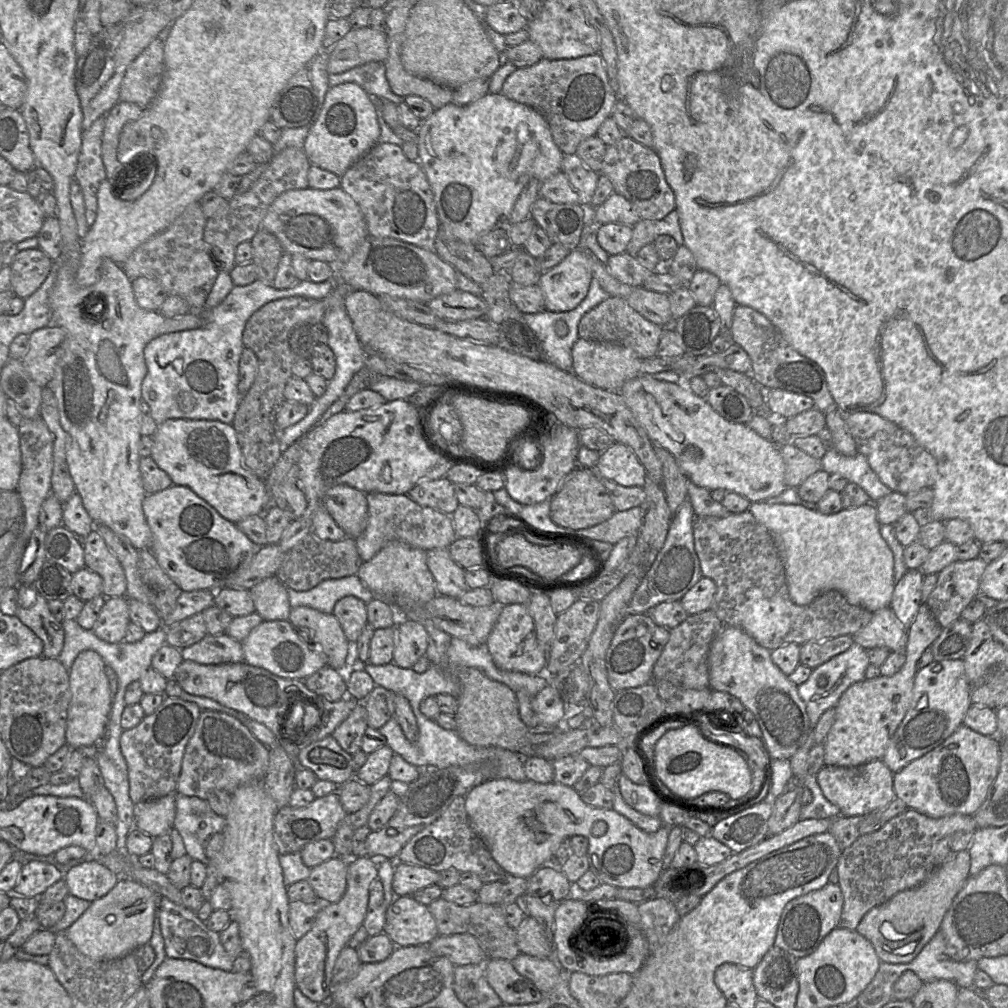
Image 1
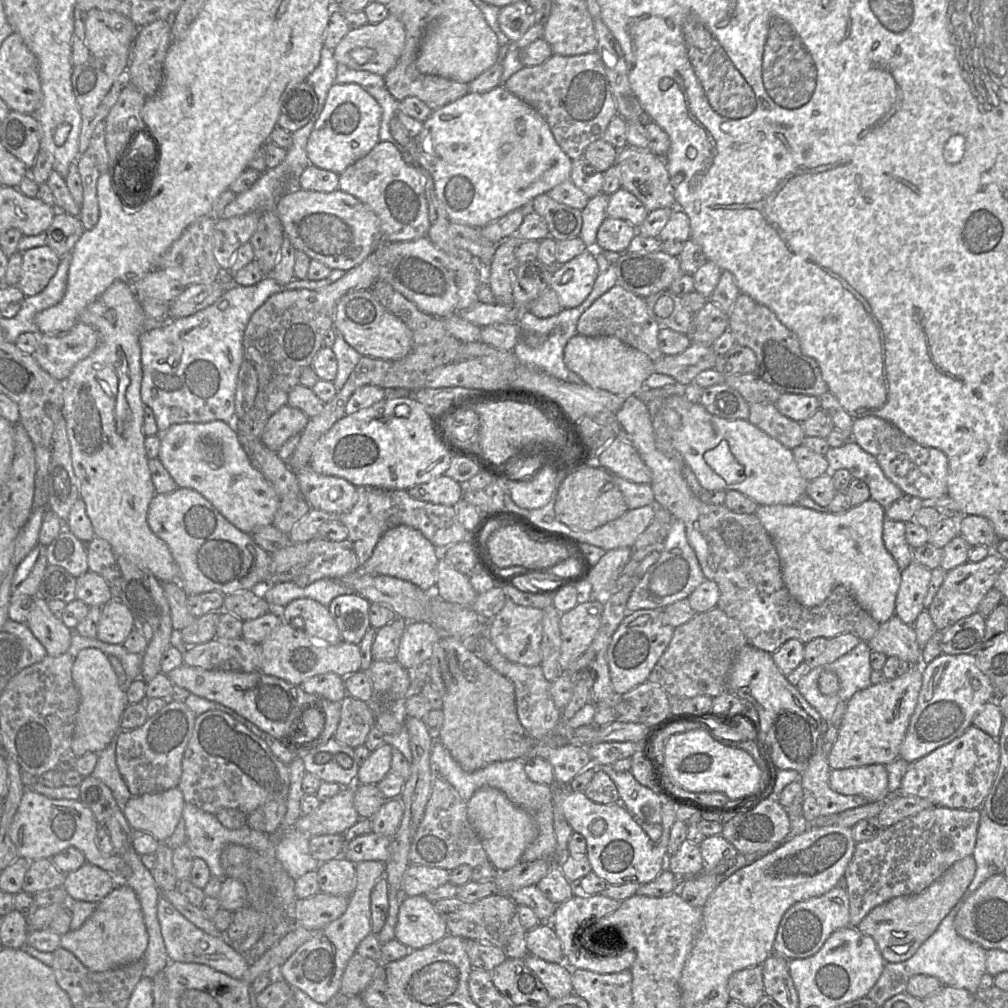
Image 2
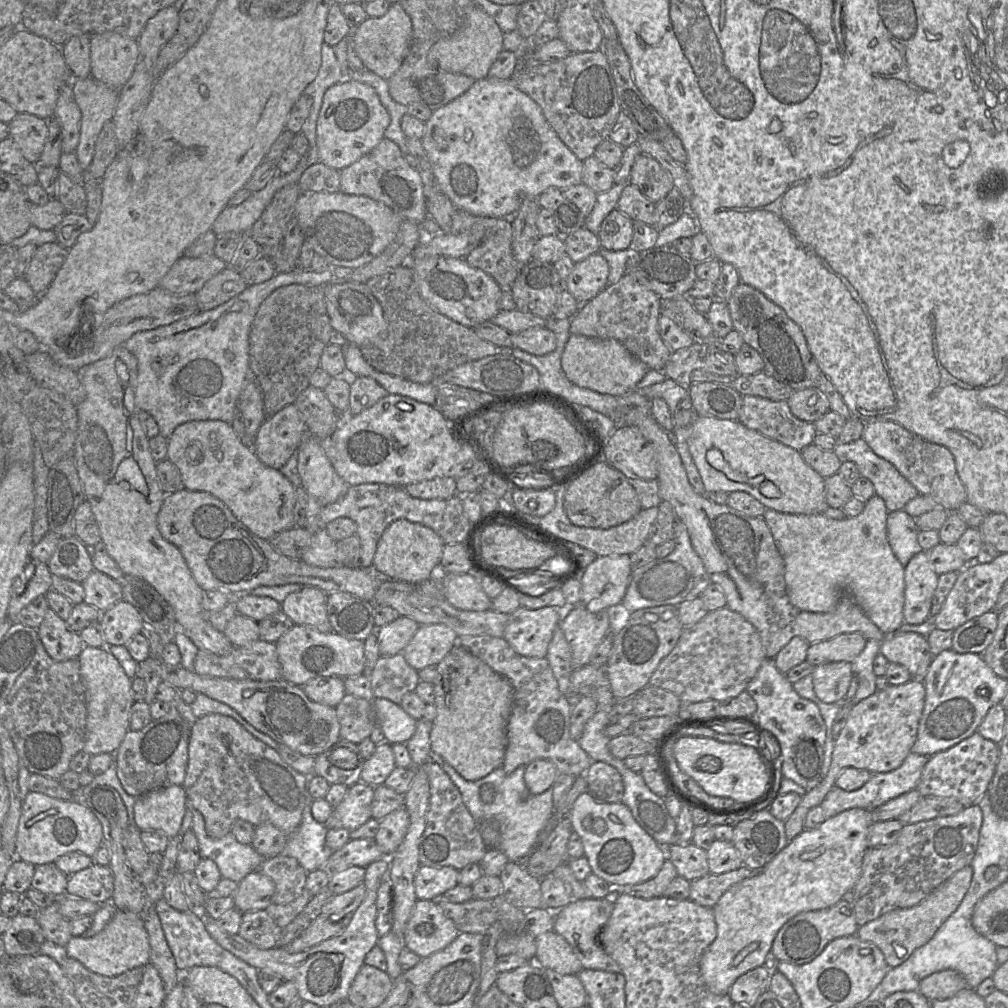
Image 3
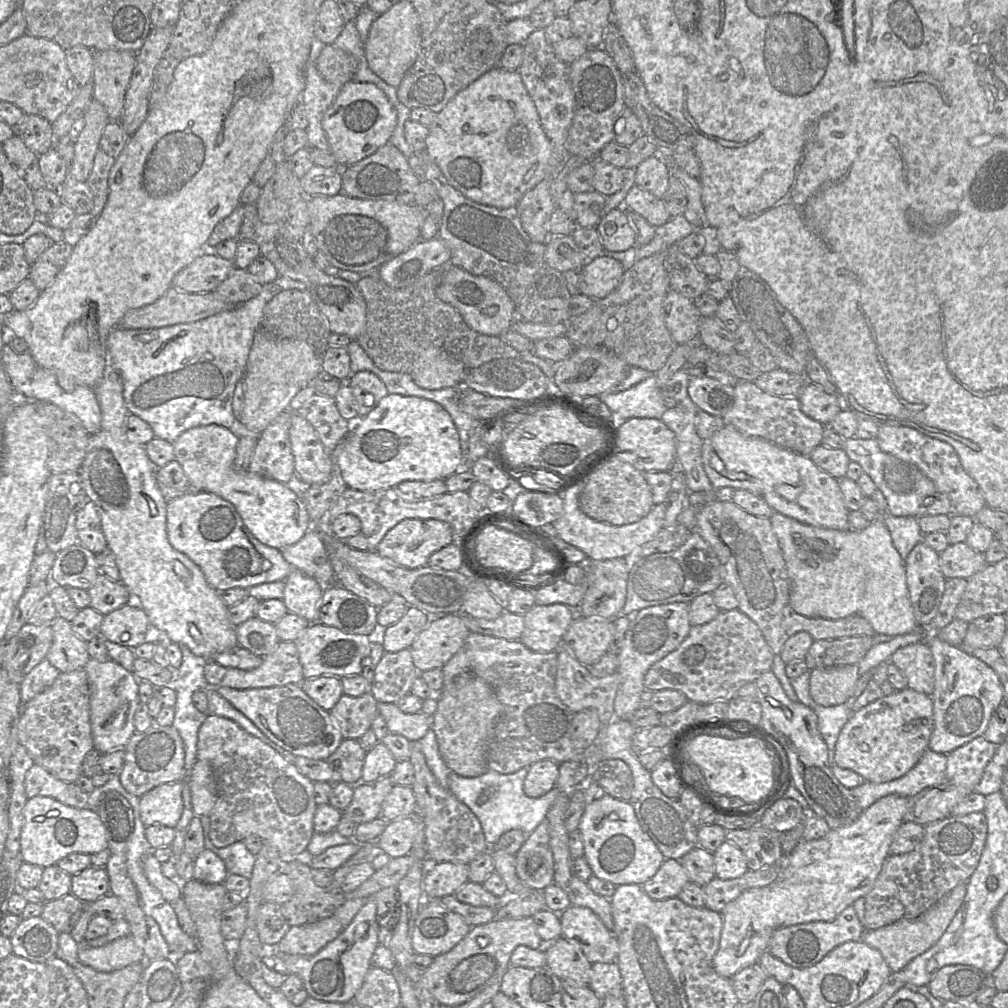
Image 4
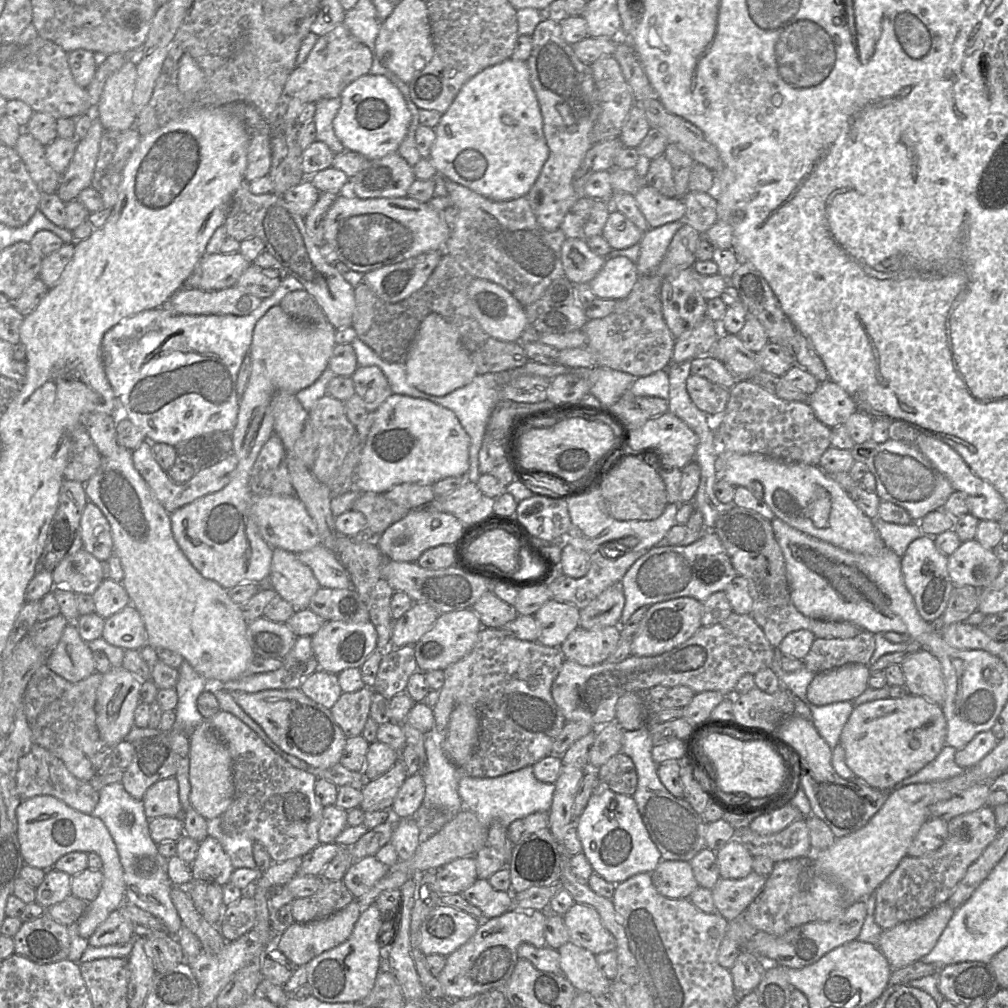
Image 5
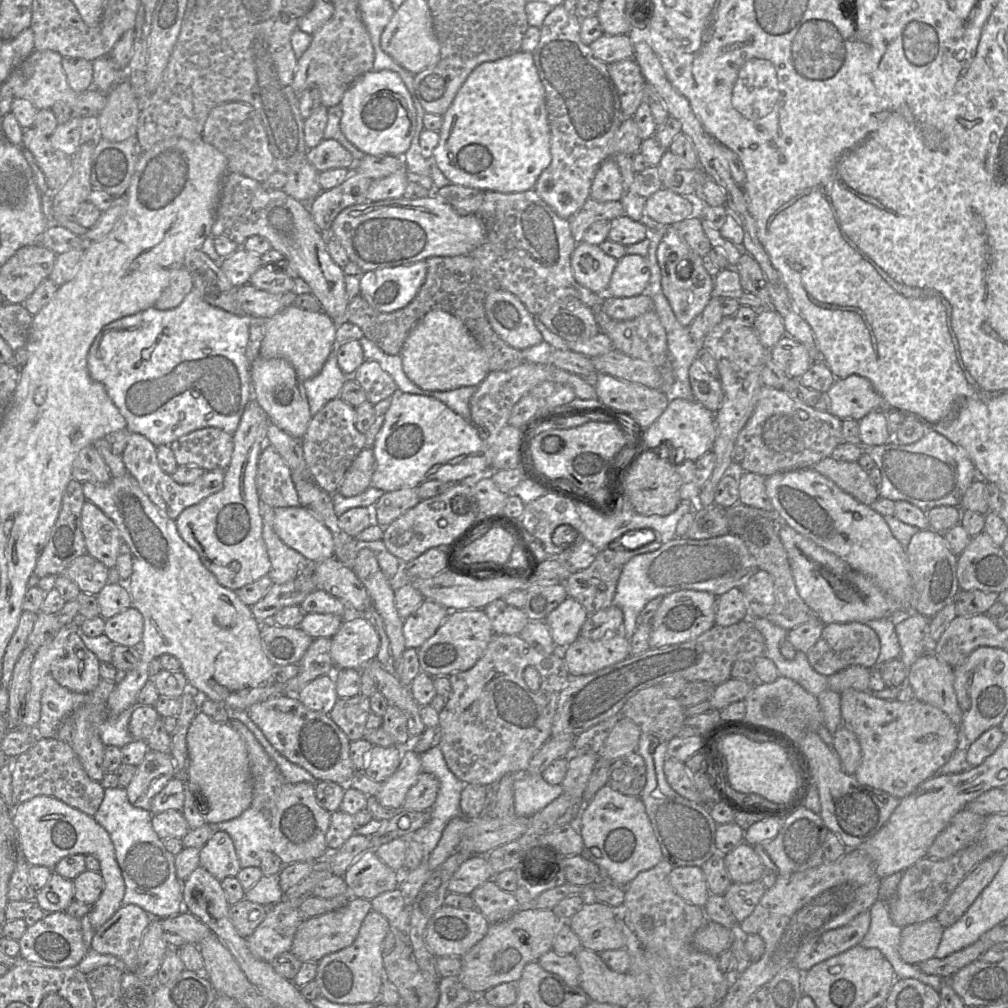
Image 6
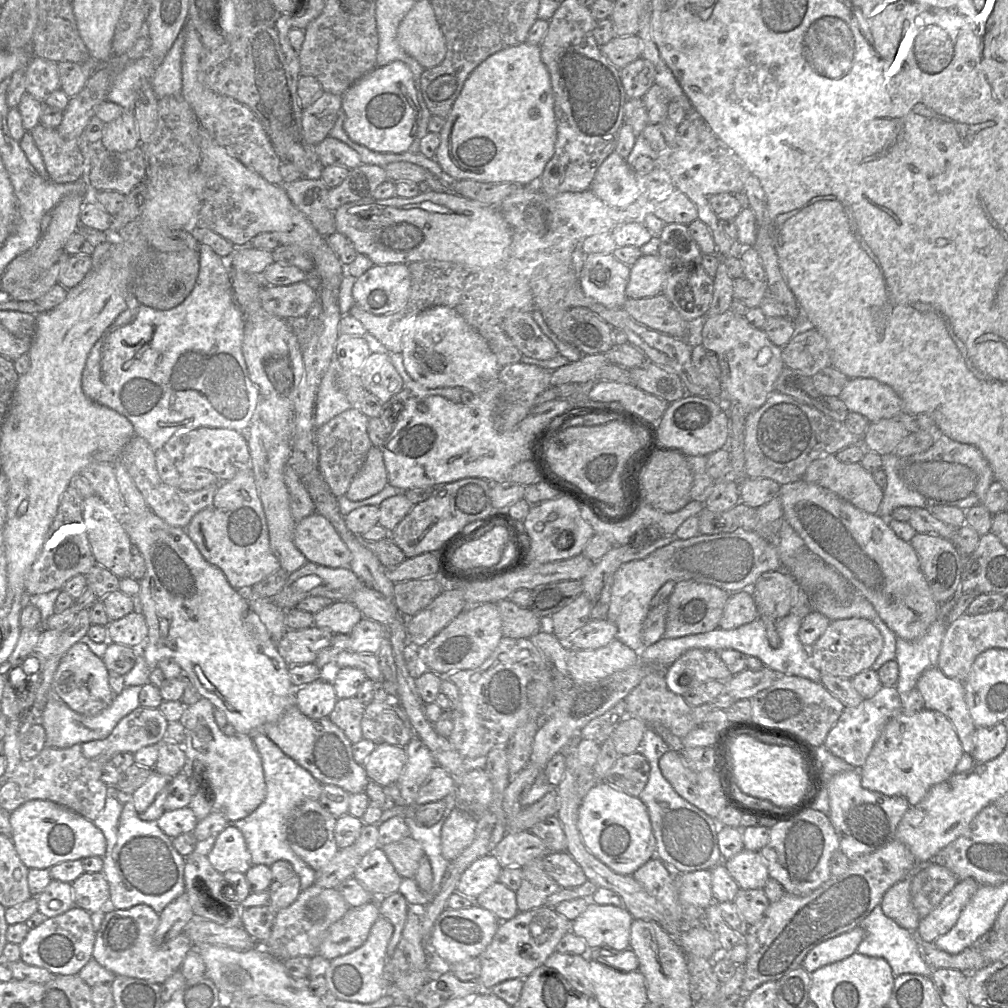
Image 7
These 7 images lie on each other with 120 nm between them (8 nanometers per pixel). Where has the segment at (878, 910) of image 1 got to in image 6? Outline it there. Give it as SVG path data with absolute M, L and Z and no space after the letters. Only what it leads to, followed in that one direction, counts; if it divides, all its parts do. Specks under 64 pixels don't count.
M936 918L903 927L899 944L902 960L918 965L934 958L943 932L944 928Z

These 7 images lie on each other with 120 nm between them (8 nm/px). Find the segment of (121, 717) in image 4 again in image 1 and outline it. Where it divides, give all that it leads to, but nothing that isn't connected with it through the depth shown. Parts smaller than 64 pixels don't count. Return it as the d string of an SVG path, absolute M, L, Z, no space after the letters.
M94 650L81 651L69 670L71 698L66 720L66 744L72 749L98 746L103 739L113 703L113 694L105 673L106 664Z

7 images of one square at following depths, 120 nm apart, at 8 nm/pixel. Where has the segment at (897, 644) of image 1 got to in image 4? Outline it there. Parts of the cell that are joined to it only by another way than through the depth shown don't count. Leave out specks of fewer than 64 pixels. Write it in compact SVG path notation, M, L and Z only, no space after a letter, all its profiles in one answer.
M926 641L896 650L889 660L907 678L907 687L931 696L935 684L935 662Z

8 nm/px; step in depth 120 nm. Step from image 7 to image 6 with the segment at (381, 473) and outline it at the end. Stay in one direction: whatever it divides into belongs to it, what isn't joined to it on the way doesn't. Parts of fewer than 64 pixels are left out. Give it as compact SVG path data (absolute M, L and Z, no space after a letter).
M364 448L346 471L338 492L344 497L353 497L370 487L375 470L375 457L372 448Z

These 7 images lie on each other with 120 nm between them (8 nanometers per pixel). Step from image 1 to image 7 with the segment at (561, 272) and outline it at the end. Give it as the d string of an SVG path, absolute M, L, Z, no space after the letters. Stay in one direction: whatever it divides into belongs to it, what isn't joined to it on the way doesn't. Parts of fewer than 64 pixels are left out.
M658 254L641 255L630 267L627 298L645 298L662 292L665 268Z

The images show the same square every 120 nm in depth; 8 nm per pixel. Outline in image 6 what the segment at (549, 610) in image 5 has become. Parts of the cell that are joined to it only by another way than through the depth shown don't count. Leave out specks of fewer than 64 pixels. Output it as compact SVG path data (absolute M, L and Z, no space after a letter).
M568 597L548 614L545 623L558 648L566 648L579 636L588 617L585 608L575 599Z

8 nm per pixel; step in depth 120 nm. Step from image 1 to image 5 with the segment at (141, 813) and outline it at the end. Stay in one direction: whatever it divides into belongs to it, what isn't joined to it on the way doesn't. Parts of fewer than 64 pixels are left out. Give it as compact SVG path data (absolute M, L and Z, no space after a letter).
M175 777L157 781L150 786L142 799L148 819L157 817L181 817L179 784Z

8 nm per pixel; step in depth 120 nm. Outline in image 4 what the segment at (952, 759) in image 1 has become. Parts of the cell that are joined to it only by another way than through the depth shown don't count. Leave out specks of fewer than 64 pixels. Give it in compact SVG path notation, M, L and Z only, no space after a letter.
M981 735L947 754L947 782L975 792L997 746Z

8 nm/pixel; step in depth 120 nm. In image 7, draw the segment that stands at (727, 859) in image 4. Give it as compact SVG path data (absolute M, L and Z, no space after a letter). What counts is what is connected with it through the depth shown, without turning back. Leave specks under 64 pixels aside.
M743 849L723 863L741 889L763 889L769 879L767 865L759 851Z

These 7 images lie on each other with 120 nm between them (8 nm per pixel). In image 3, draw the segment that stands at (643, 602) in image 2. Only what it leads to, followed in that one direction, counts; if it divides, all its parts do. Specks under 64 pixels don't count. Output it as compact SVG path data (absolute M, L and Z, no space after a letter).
M686 530L675 532L675 549L663 559L655 559L645 566L632 571L630 582L622 600L624 608L634 611L663 605L678 606L684 601L700 596L712 583L704 564L692 547L689 533Z

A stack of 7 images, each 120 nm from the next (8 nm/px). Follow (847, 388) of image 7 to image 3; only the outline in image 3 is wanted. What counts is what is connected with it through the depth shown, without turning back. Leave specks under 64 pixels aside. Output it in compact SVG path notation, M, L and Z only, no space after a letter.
M817 387L796 391L787 402L794 416L812 423L830 410L828 400Z

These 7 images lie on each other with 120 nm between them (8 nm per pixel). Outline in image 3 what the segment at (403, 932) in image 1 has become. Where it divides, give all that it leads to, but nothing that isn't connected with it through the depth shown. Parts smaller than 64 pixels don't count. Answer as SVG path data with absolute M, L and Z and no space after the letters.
M417 899L402 941L406 948L423 958L445 948L459 933L436 900Z

